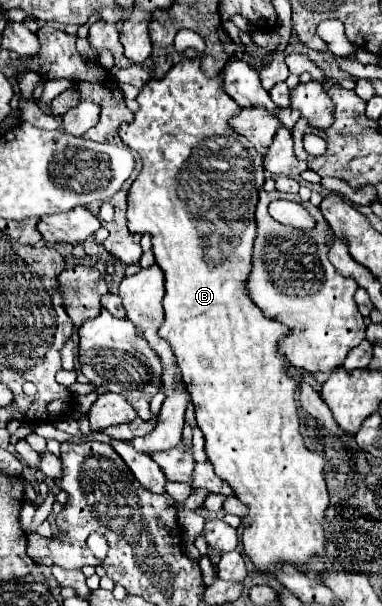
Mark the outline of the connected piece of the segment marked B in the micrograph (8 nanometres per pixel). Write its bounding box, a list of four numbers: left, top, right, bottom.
[120,58,328,570]

